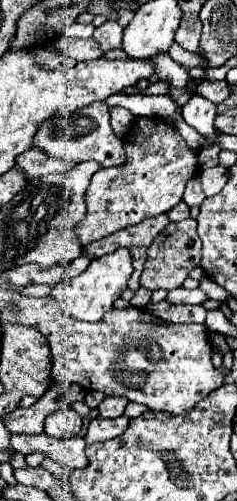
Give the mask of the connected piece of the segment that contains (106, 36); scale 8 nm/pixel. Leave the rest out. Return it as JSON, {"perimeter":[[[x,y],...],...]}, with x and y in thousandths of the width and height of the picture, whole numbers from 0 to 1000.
{"perimeter":[[[460,38],[435,50],[418,50],[392,66],[392,78],[409,78],[409,90],[426,94],[435,106],[468,102],[468,98],[511,98],[511,78],[519,78],[519,54]]]}

